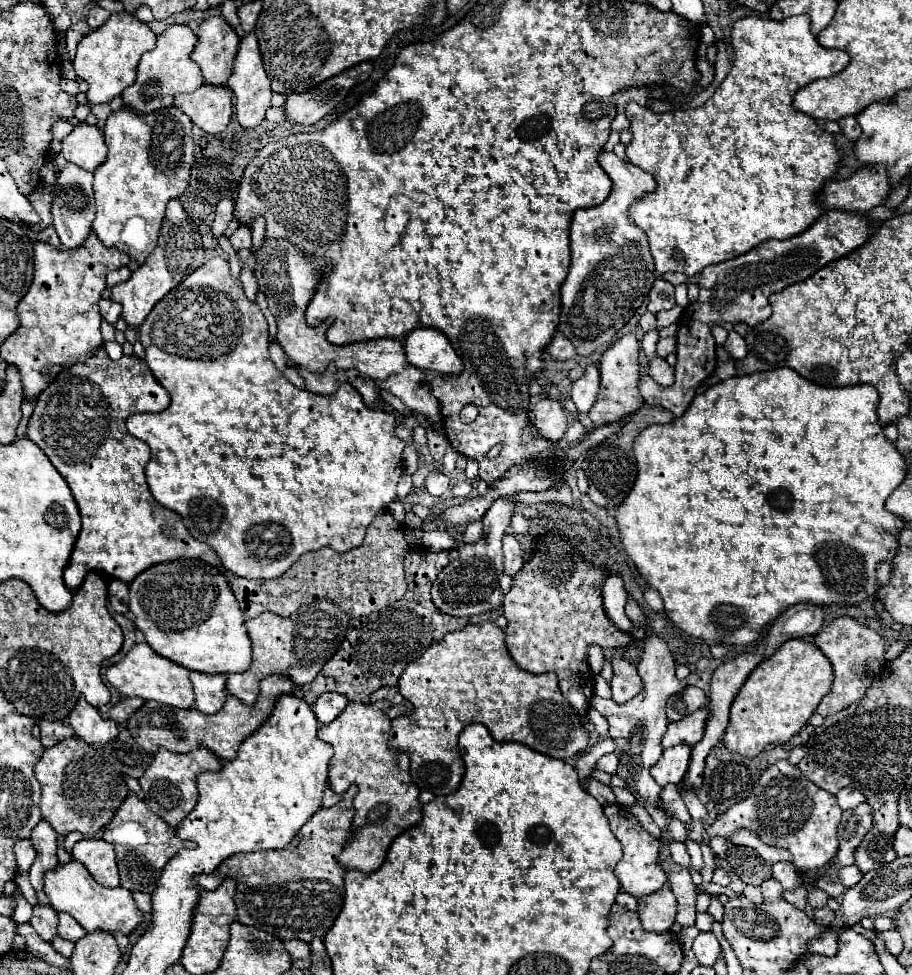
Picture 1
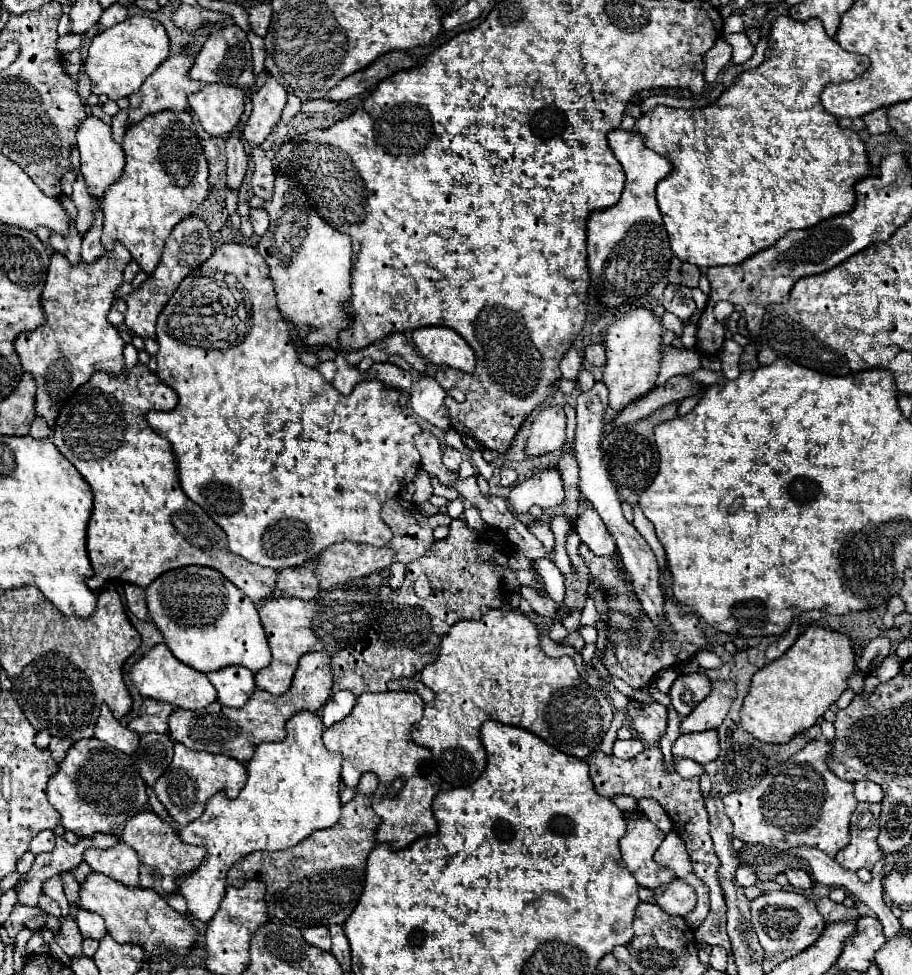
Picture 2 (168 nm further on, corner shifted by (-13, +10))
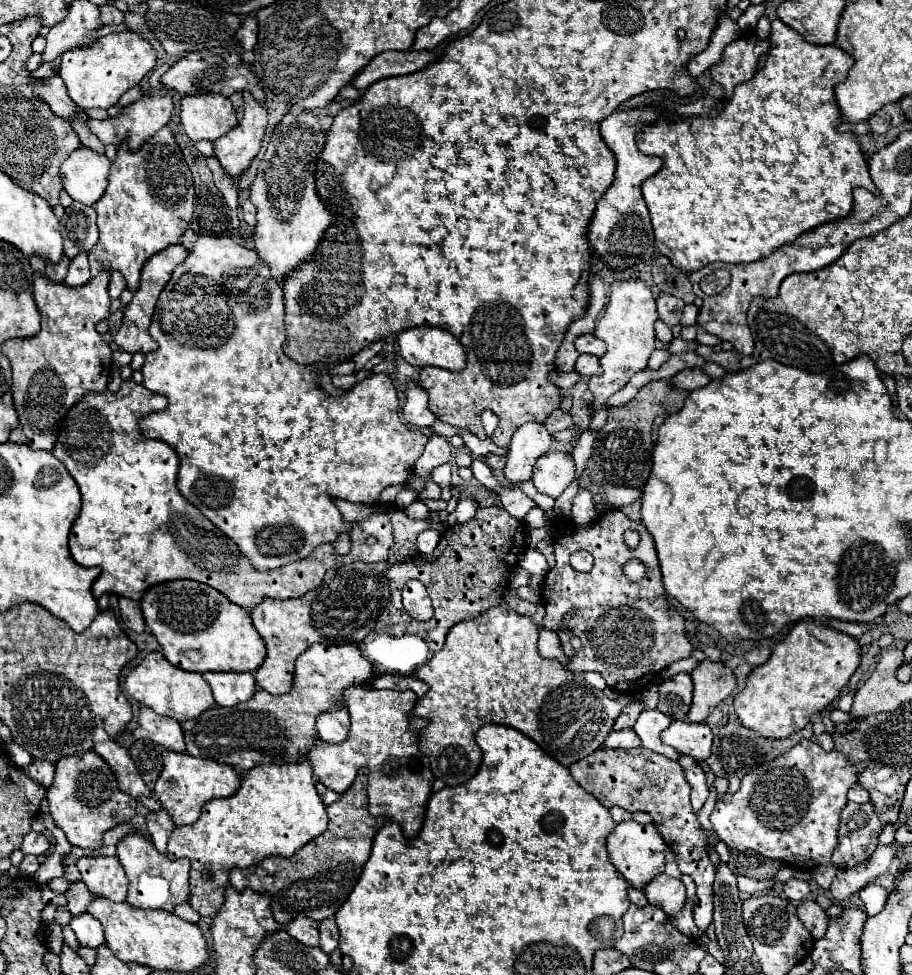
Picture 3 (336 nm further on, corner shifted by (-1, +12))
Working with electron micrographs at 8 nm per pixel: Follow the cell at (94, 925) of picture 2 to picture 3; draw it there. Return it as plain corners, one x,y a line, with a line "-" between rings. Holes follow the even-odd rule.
82,913
82,915
72,917
70,927
74,929
80,945
86,945
86,947
90,947
90,949
98,949
100,945
106,943
104,929
102,929
100,921
96,921
96,919
94,919
92,915
88,915
88,913

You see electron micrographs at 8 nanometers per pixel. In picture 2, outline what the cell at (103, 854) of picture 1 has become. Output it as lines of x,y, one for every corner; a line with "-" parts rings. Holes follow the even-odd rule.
118,841
118,847
108,849
86,849
84,861
104,875
108,875
114,881
120,881
128,887
138,885
138,865
140,859
134,853
134,849
122,841

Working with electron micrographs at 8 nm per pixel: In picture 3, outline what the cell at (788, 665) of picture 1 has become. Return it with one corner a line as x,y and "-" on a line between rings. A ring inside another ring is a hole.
814,619
798,621
774,647
770,659
748,675
746,687
736,695
734,709
742,725
770,739
784,739
802,731
810,717
824,711
848,685
848,679
860,665
860,651
858,641
846,633

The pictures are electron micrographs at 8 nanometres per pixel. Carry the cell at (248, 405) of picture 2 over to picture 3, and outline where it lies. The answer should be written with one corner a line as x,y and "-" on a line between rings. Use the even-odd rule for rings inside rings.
200,237
188,257
176,265
170,281
166,283
164,291
158,297
156,311
152,315
150,335
156,339
158,349
146,355
142,375
144,375
144,387
152,393
160,393
168,399
168,407
158,413
150,413
140,419
140,429
144,437
148,439
160,439
168,443
172,449
176,449
180,457
180,471
178,471
178,489
180,493
202,511
204,517
208,517
224,535
234,539
234,543
240,547
240,551
250,557
250,561
258,569
280,569
282,565
290,565
294,561
300,561
308,557
320,543
332,543
340,533
351,528
352,524
344,523
340,517
338,507
334,505
334,499
346,499
352,503
364,503
364,505
376,505
380,501
380,493
390,485
406,483
408,477
414,471
414,463
420,457
428,435
424,435
418,429
408,429
400,419
400,405
396,387
392,385
392,379
384,373
372,375
362,379
358,385
354,385
350,391
346,391
340,397
328,395
320,383
316,381
316,369
314,367
302,367
294,361
290,361
284,355
284,343
286,343
286,331
284,331
284,299
282,299
282,285
270,277
270,271
262,261
258,261
258,253
254,249
248,249
240,243
236,243
232,237

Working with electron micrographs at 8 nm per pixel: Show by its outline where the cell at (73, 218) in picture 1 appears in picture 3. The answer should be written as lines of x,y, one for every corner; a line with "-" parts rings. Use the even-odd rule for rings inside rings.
80,253
76,259
72,259
70,269
68,269
68,277
64,279
64,283
70,287
78,287
78,285
86,285
86,281
90,281
88,255

